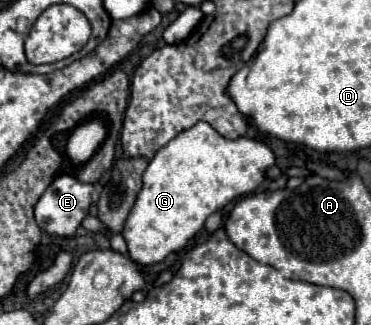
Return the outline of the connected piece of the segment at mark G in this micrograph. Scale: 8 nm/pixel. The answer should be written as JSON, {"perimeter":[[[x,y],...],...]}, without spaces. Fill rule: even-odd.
{"perimeter":[[[198,122],[190,130],[180,132],[172,138],[164,148],[156,152],[156,156],[148,162],[148,168],[142,176],[142,190],[138,192],[136,204],[128,214],[122,236],[128,244],[128,254],[136,264],[150,266],[166,260],[168,254],[174,254],[186,246],[186,242],[204,228],[204,222],[210,214],[222,210],[228,202],[238,196],[244,196],[256,190],[266,180],[266,170],[276,162],[274,152],[254,140],[254,138],[222,138],[208,122]]]}

